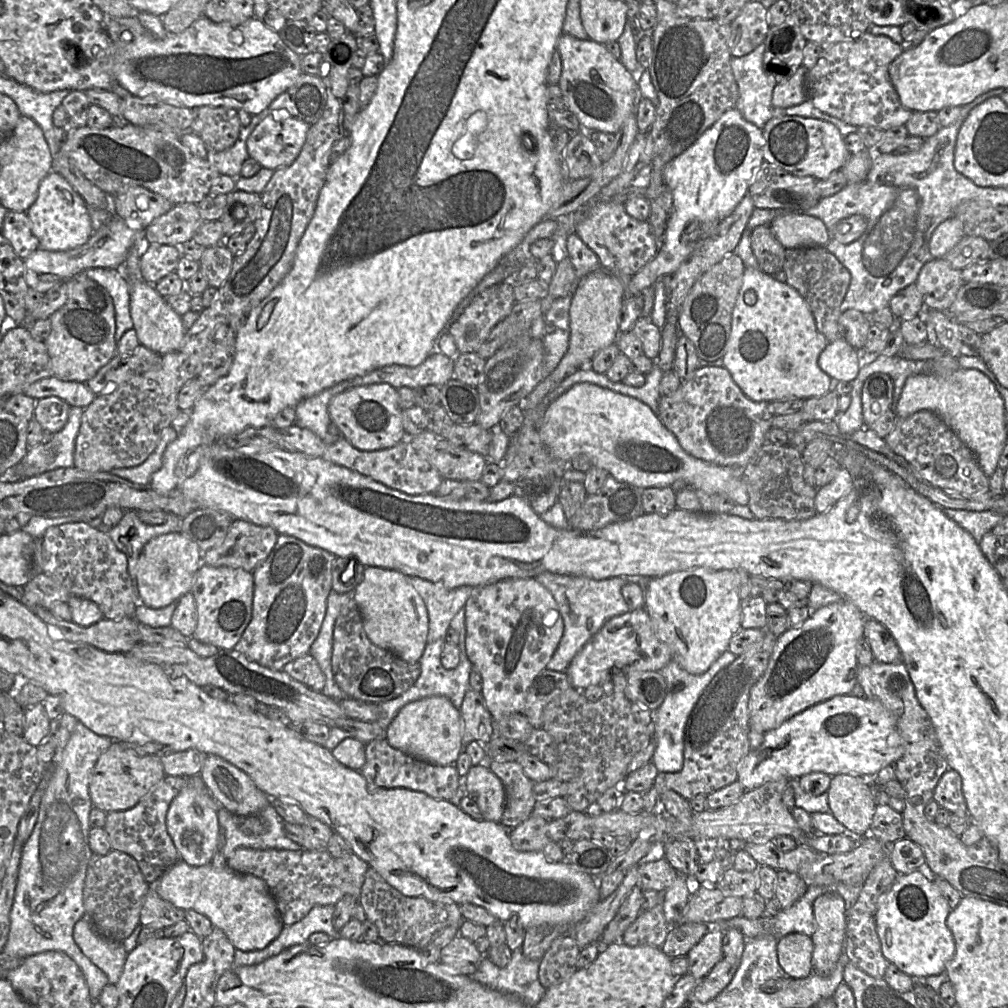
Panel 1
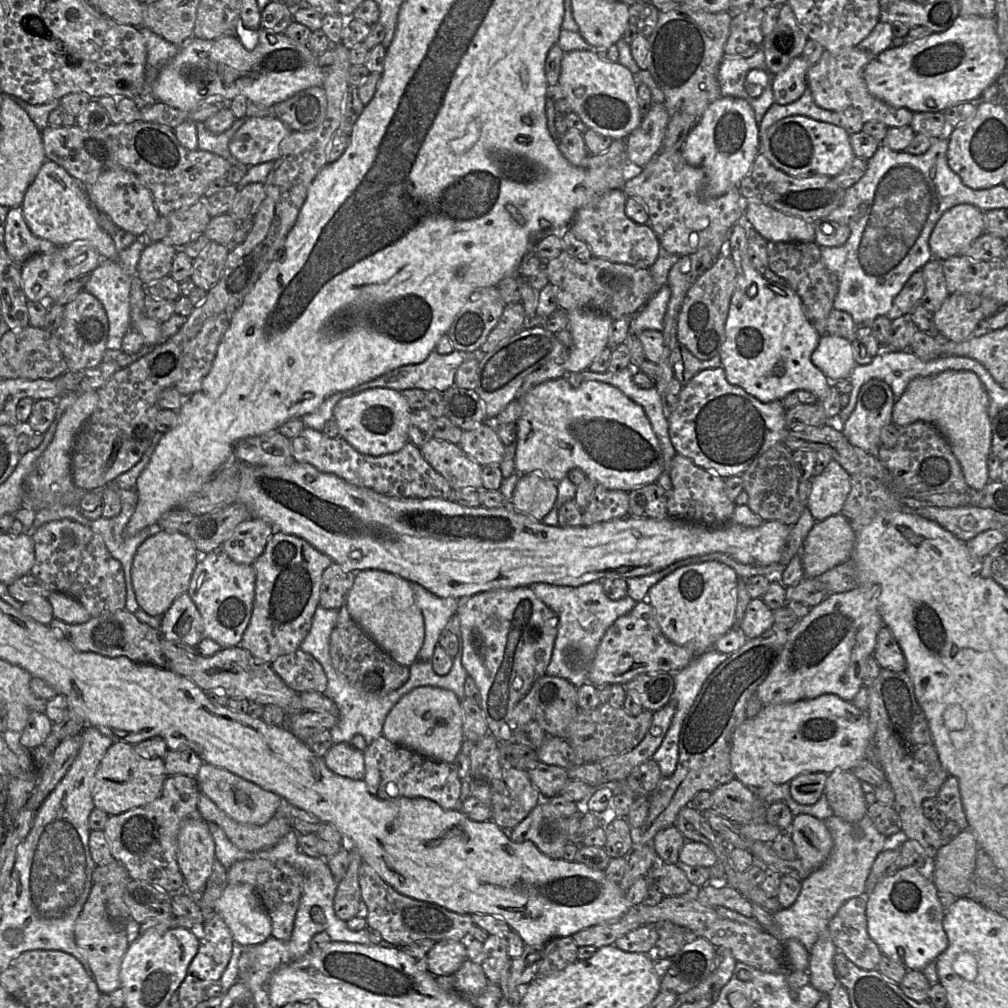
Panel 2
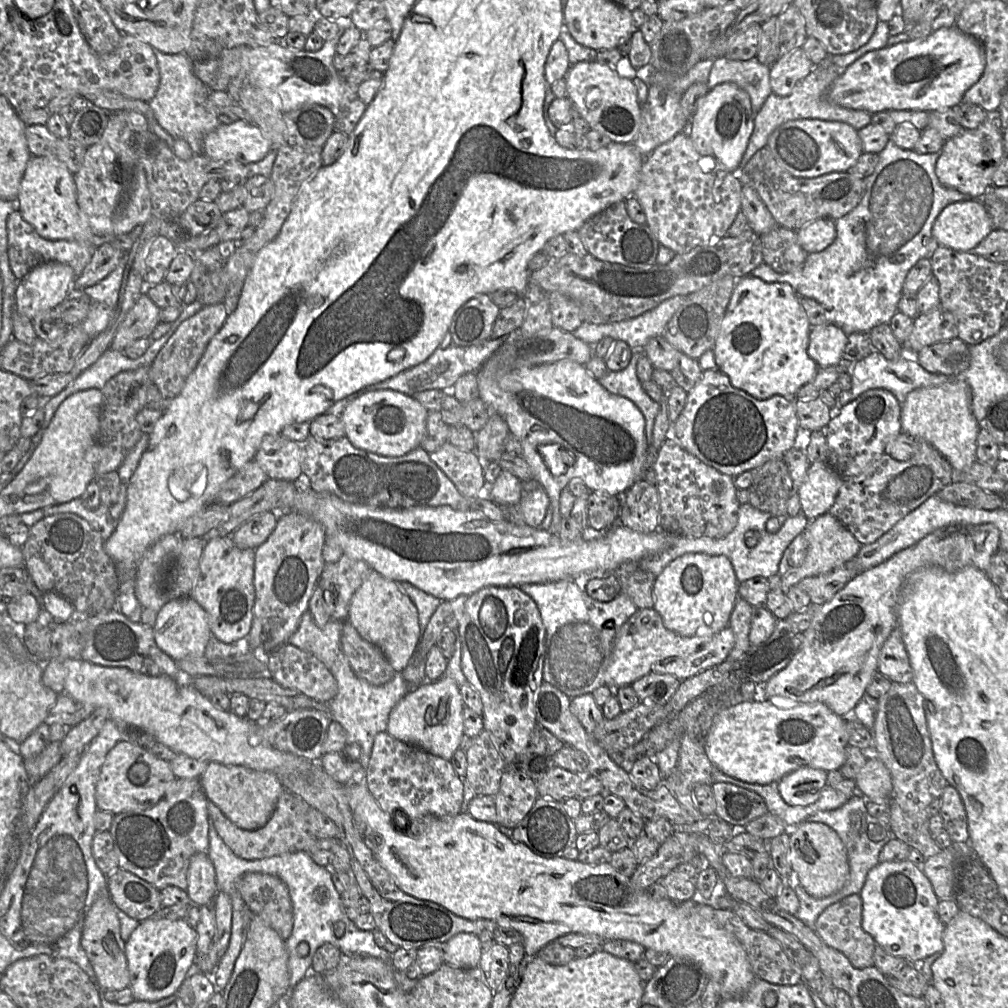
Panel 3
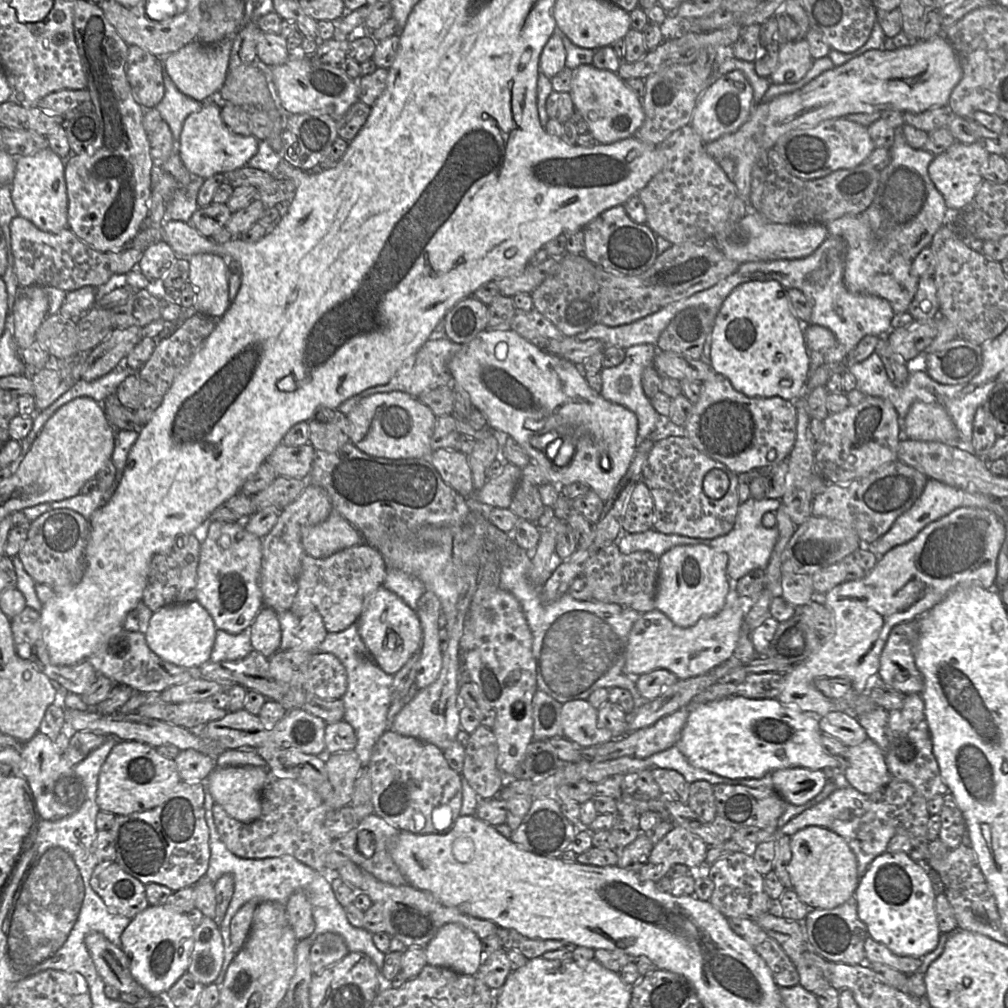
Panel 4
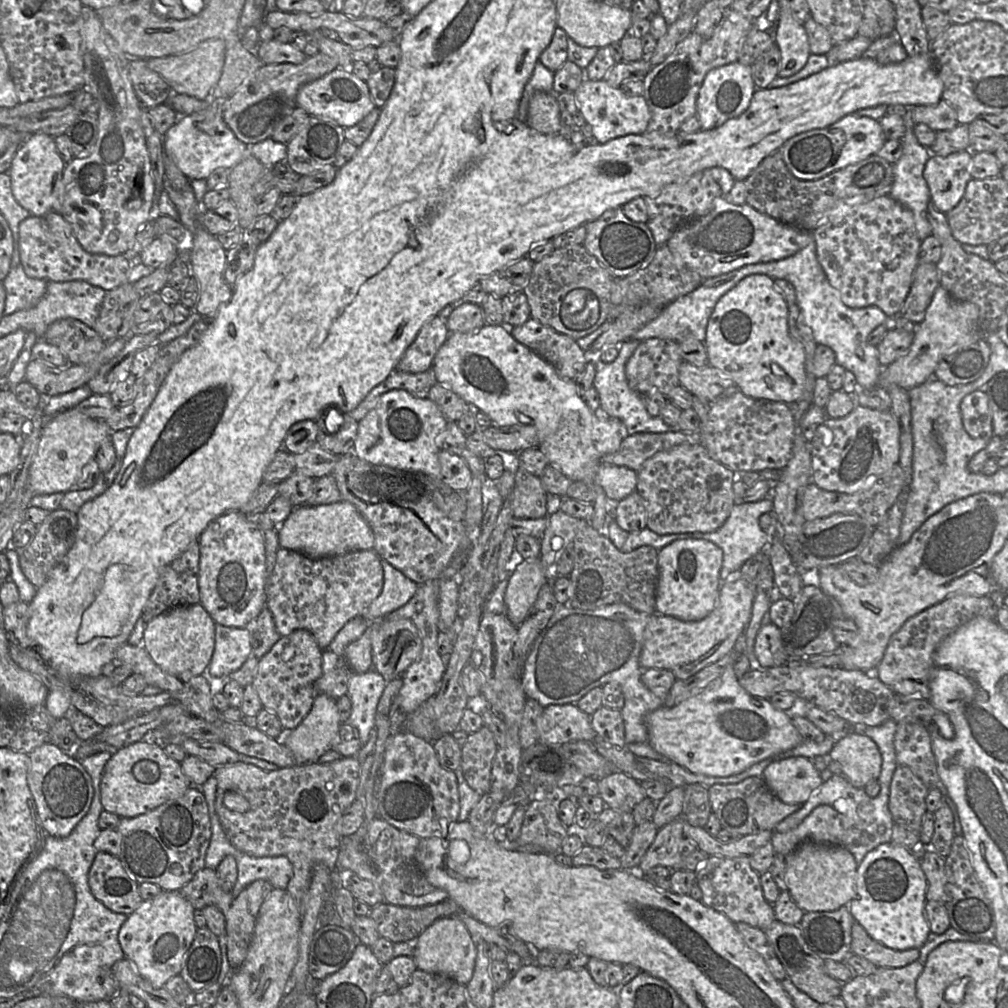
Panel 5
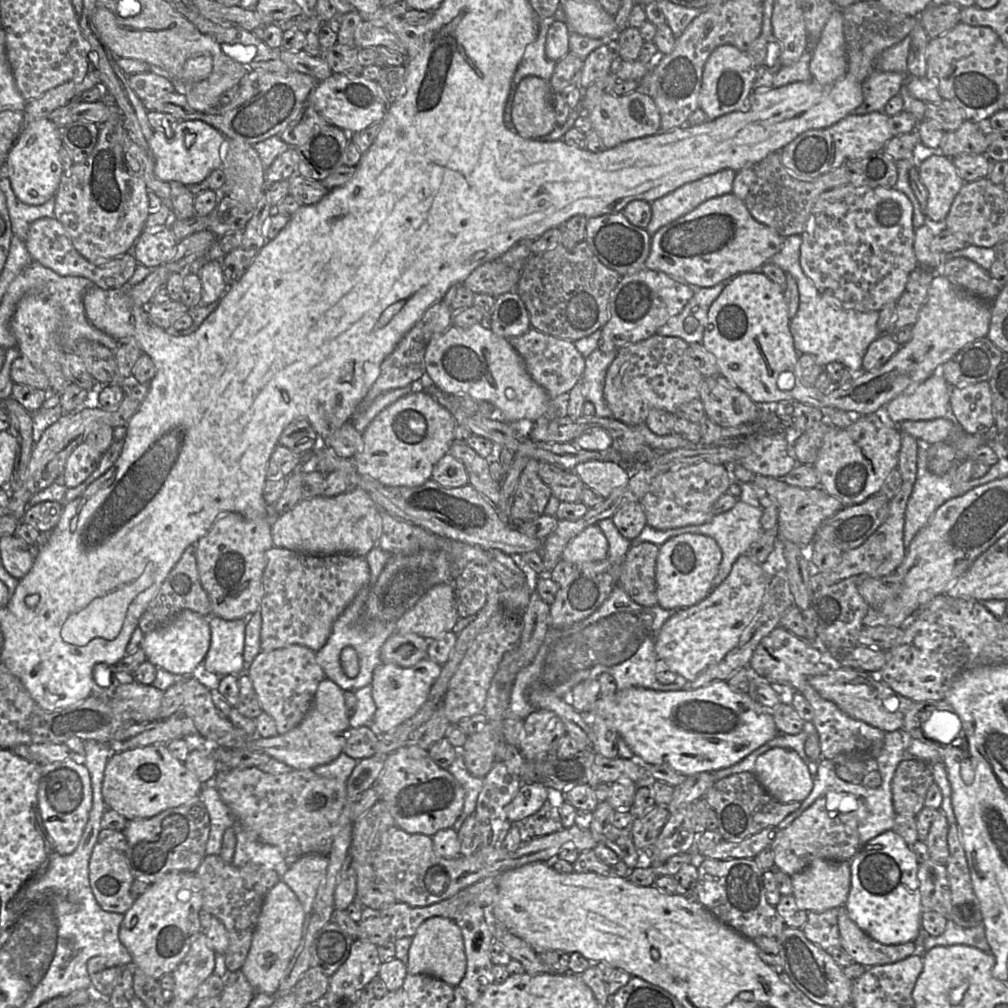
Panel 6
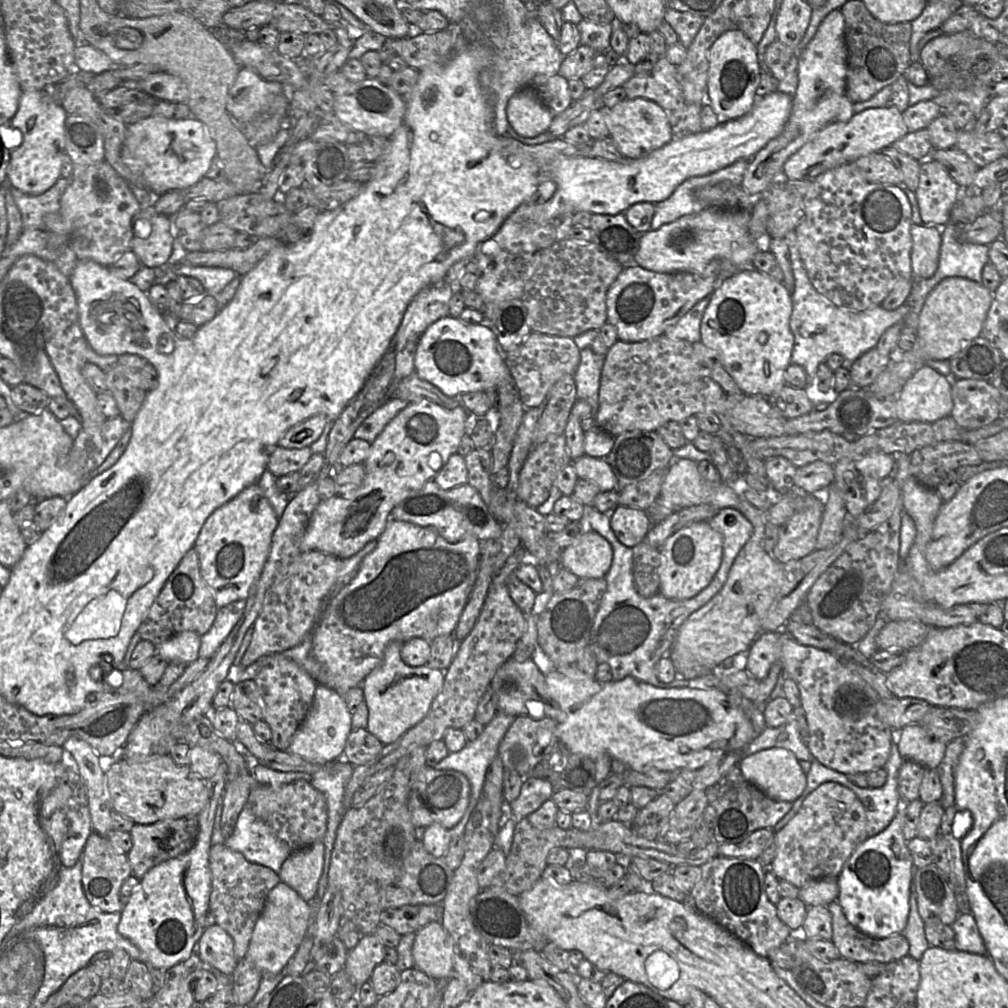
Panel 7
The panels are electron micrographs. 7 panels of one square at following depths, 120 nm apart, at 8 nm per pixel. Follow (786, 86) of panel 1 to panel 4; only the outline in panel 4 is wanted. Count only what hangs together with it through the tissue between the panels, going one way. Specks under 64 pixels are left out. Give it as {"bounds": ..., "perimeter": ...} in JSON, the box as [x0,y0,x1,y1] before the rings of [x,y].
{"bounds":[770,38,813,84],"perimeter":[[[806,38],[782,43],[779,51],[779,63],[770,77],[770,81],[774,84],[796,83],[807,74],[813,61]]]}

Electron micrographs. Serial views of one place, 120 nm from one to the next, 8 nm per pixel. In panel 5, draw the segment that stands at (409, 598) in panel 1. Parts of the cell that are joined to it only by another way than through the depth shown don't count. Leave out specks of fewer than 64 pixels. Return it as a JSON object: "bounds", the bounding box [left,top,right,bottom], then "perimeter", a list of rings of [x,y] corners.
{"bounds":[371,617,422,680],"perimeter":[[[384,617],[371,629],[373,669],[390,680],[401,677],[419,657],[422,640],[410,619]]]}

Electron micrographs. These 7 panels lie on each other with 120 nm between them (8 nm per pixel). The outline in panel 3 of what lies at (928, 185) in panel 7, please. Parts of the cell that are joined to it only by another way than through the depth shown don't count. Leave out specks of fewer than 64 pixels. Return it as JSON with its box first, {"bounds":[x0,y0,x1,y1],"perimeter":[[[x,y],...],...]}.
{"bounds":[935,114,1007,199],"perimeter":[[[990,114],[978,128],[964,130],[961,134],[947,139],[936,162],[935,173],[939,181],[950,188],[970,196],[982,199],[991,189],[992,176],[1001,161],[1007,156],[1003,146],[1003,130]]]}

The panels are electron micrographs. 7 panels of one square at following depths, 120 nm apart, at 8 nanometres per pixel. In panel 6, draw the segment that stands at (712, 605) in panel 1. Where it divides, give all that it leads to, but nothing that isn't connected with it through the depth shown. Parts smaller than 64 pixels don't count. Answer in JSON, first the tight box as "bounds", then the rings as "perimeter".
{"bounds":[656,534,722,610],"perimeter":[[[681,534],[660,546],[656,563],[658,605],[666,610],[681,610],[694,606],[712,592],[722,550],[715,539],[701,534]]]}

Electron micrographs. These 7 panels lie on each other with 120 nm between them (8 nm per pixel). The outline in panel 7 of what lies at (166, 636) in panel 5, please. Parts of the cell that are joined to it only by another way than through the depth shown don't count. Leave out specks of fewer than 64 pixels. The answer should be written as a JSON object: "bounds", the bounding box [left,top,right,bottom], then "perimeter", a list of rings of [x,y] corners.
{"bounds":[156,631,200,665],"perimeter":[[[183,631],[156,645],[156,654],[168,663],[188,665],[199,657],[200,646],[199,634]]]}

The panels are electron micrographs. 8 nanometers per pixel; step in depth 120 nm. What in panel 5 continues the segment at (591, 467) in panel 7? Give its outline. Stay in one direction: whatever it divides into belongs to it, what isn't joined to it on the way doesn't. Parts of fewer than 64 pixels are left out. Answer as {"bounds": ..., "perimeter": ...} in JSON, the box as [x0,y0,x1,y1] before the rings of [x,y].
{"bounds":[595,463,637,503],"perimeter":[[[602,463],[596,473],[595,482],[613,503],[635,491],[637,472],[623,466]]]}

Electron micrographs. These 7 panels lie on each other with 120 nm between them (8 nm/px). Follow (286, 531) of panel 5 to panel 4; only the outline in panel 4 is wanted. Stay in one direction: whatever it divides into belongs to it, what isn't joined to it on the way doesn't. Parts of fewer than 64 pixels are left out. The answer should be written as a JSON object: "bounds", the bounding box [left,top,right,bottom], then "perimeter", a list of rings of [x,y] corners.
{"bounds":[303,513,365,559],"perimeter":[[[332,513],[325,521],[303,529],[305,554],[315,559],[327,558],[343,549],[365,543],[360,532],[342,516]]]}

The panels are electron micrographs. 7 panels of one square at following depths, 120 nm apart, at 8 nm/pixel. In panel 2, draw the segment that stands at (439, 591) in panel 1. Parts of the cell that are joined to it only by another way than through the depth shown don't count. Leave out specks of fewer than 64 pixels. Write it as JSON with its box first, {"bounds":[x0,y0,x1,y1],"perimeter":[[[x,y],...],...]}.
{"bounds":[410,582,458,661],"perimeter":[[[410,582],[410,587],[424,620],[424,640],[417,661],[430,661],[442,631],[457,612],[458,600],[438,597],[415,582]]]}

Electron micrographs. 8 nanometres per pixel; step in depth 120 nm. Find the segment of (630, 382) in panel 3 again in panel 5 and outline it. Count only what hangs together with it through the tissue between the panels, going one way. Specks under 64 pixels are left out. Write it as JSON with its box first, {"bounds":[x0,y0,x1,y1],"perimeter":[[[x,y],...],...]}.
{"bounds":[589,339,672,436],"perimeter":[[[628,339],[621,343],[619,345],[619,354],[611,363],[604,363],[599,360],[599,354],[591,355],[591,359],[589,360],[595,364],[596,373],[593,387],[599,394],[600,408],[608,417],[619,419],[625,426],[628,436],[637,433],[665,433],[672,429],[665,424],[660,416],[651,416],[645,408],[642,395],[632,390],[628,385],[625,366],[640,342],[638,340]]]}

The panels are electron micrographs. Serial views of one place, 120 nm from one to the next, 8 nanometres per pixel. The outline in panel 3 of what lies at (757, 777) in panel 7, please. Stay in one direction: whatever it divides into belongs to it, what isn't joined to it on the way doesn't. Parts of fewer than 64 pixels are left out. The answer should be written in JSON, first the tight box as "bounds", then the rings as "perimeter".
{"bounds":[779,767,827,806],"perimeter":[[[809,767],[795,770],[779,780],[779,793],[790,806],[811,805],[827,784],[827,772]]]}

